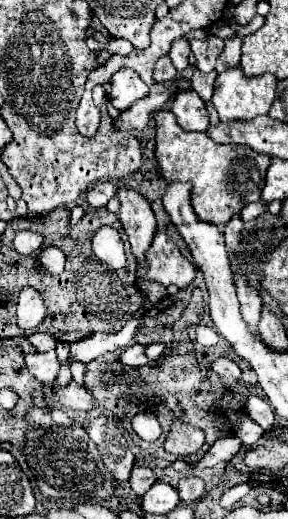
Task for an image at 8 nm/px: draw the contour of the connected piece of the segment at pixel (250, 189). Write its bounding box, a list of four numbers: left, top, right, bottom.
[154,110,270,226]

